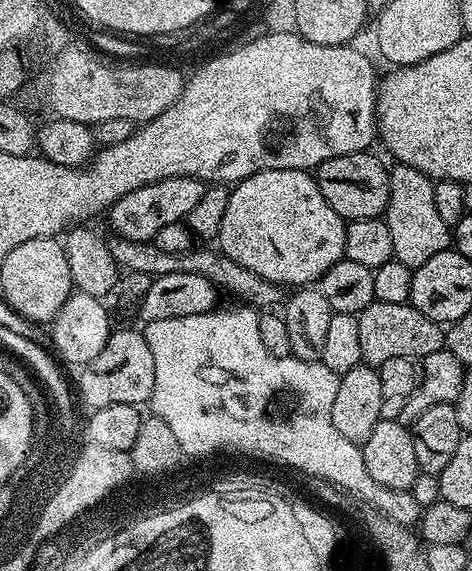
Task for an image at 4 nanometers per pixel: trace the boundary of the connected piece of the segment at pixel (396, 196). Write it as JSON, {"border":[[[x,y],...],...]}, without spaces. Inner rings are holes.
{"border":[[[397,163],[389,173],[389,200],[383,218],[387,229],[391,229],[393,257],[414,269],[451,247],[451,229],[439,217],[433,184],[429,176],[406,163]]]}

